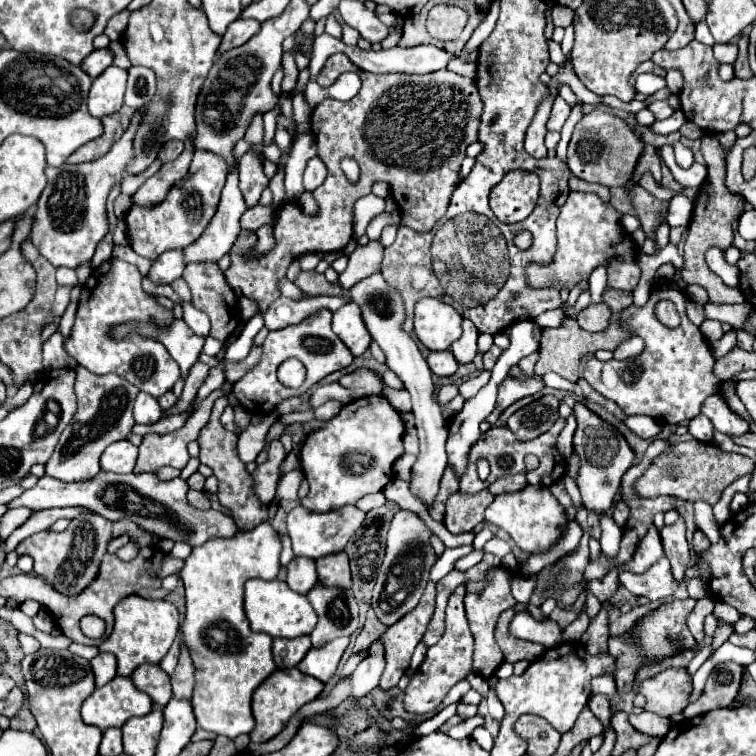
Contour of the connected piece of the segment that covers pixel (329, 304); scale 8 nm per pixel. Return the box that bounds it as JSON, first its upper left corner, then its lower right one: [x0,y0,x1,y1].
[263,297,347,331]

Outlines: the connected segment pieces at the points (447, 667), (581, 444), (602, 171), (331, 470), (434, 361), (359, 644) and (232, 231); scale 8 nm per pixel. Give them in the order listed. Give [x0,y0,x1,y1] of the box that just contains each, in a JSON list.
[[405,585,473,713],[573,403,635,515],[567,109,641,187],[301,395,405,513],[427,351,457,377],[353,607,387,653],[185,167,247,263]]

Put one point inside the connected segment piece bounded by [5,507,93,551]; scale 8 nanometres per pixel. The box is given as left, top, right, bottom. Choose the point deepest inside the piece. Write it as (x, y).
(39, 520)

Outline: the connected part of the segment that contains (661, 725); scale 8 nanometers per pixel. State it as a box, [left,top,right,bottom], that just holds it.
[631,711,671,737]

